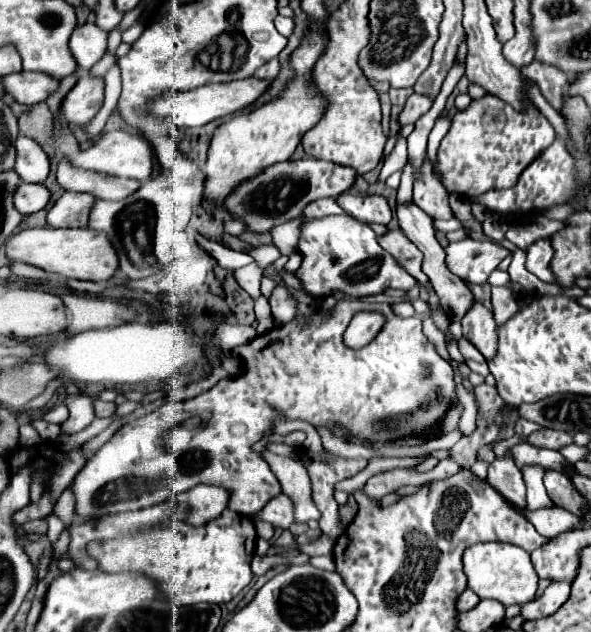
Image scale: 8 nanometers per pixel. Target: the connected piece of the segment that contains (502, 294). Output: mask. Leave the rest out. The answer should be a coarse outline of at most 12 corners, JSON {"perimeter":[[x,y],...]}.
{"perimeter":[[509,284],[493,288],[493,314],[497,326],[517,314],[521,304]]}

